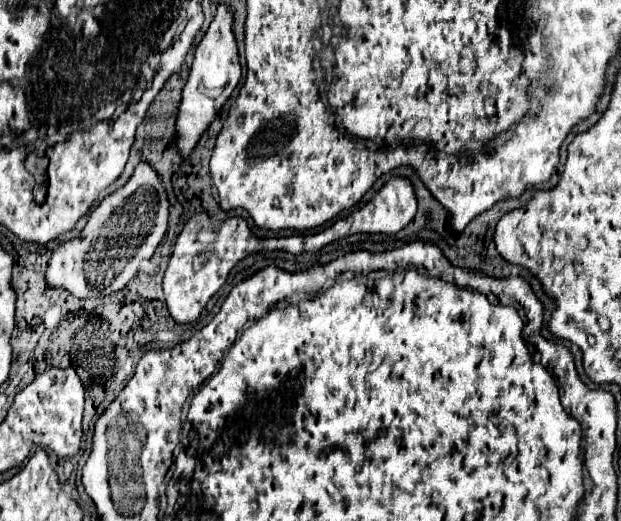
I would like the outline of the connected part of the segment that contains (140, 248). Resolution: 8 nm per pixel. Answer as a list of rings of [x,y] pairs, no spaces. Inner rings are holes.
[[[141,160],[133,172],[133,176],[129,178],[129,182],[115,190],[113,194],[109,194],[89,216],[89,222],[85,226],[85,230],[81,232],[79,238],[73,240],[65,240],[59,248],[53,250],[49,266],[45,270],[45,280],[49,286],[53,288],[67,288],[73,296],[77,298],[99,298],[99,296],[111,296],[119,290],[123,290],[139,272],[143,262],[149,262],[155,248],[163,242],[165,232],[167,232],[167,224],[169,224],[169,198],[167,198],[167,190],[163,188],[161,176],[157,174],[157,170]]]

